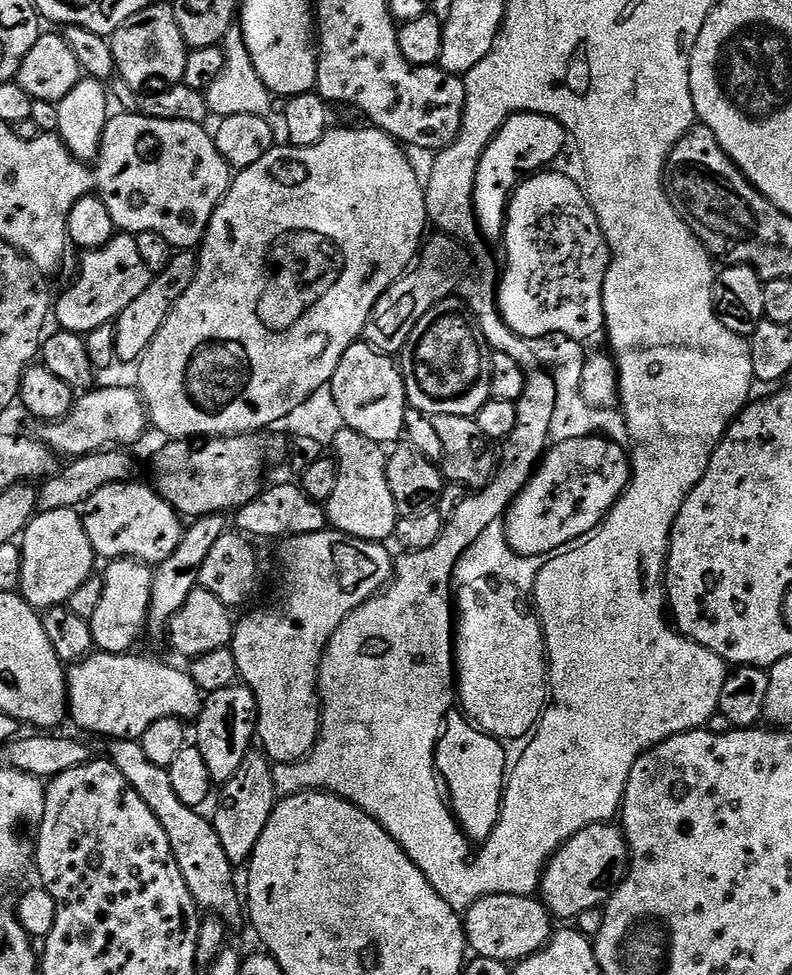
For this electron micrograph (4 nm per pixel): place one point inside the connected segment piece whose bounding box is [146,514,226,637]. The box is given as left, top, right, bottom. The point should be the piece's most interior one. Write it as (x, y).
(173, 580)

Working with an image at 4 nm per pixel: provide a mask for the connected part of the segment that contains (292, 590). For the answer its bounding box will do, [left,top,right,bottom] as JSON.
[231,530,394,764]

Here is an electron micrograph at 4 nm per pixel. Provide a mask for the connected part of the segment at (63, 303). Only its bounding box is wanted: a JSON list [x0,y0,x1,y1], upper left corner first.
[54,234,154,334]

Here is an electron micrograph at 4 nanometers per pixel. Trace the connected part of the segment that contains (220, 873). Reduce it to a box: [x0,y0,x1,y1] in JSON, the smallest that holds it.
[108,740,244,926]

